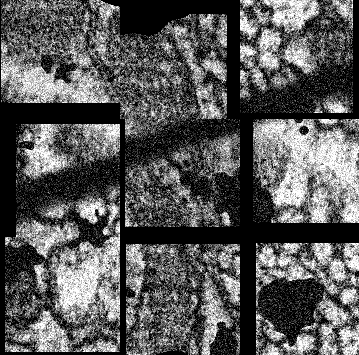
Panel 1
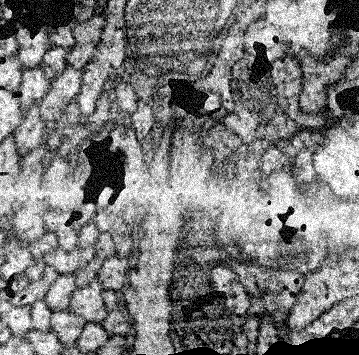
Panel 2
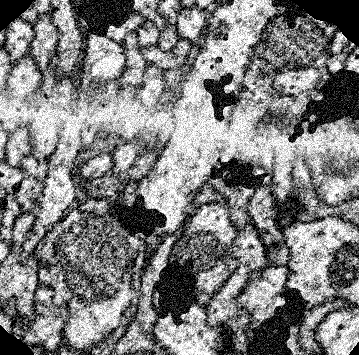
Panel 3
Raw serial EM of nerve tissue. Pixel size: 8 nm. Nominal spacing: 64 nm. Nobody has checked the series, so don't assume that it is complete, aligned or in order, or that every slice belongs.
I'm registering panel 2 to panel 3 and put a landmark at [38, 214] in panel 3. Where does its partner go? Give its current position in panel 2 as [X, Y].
[104, 26]

